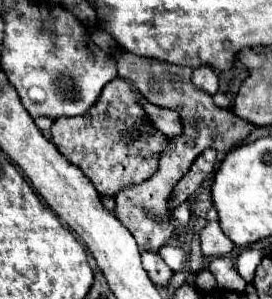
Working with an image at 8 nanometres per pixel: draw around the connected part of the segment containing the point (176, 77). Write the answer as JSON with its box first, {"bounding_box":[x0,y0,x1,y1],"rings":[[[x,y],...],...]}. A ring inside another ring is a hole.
{"bounding_box":[113,48,255,252],"rings":[[[117,48],[113,52],[113,56],[117,62],[119,78],[133,82],[133,86],[151,104],[157,104],[159,108],[175,110],[183,122],[183,132],[175,138],[169,138],[169,146],[167,146],[167,152],[163,154],[163,158],[159,160],[157,174],[153,174],[141,186],[127,186],[127,190],[121,190],[115,196],[115,216],[133,234],[139,250],[157,252],[173,236],[173,232],[171,232],[171,226],[167,226],[167,222],[155,222],[155,218],[151,218],[151,214],[159,214],[159,218],[161,218],[161,214],[165,214],[169,210],[167,200],[171,196],[171,190],[183,178],[183,174],[189,172],[193,160],[203,150],[213,148],[217,152],[229,152],[231,148],[239,146],[251,134],[255,124],[245,122],[245,120],[237,118],[235,114],[231,114],[229,110],[215,106],[211,94],[193,86],[193,82],[191,82],[193,70],[189,66],[175,66],[175,64],[153,60],[153,58],[141,58],[141,56],[129,54],[125,50],[117,50]],[[147,208],[153,212],[145,214]]]}

